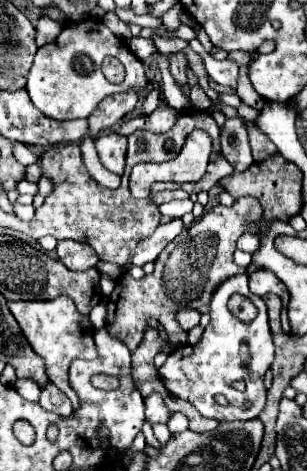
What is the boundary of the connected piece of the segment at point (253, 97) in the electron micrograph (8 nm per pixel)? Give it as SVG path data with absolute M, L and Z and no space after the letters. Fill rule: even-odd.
M242 66L242 68L240 68L236 94L238 94L238 98L240 98L244 104L248 104L248 106L254 108L254 110L262 110L262 106L266 104L264 100L260 100L258 92L252 88L252 82L250 82L250 78L248 78L248 66Z

